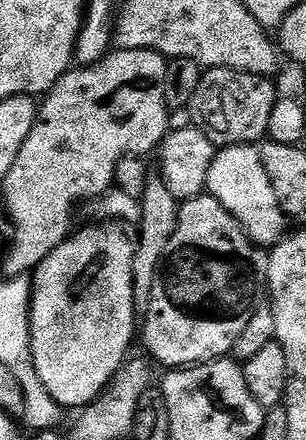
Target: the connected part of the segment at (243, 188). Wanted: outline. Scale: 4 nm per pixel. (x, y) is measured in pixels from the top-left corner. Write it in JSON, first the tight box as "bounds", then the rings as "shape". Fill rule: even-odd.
{"bounds":[207,145,287,247],"shape":[[[231,145],[222,148],[211,163],[207,193],[234,217],[254,245],[272,247],[286,236],[287,218],[279,207],[279,199],[275,195],[275,187],[271,187],[271,179],[267,179],[260,148],[253,145]]]}

